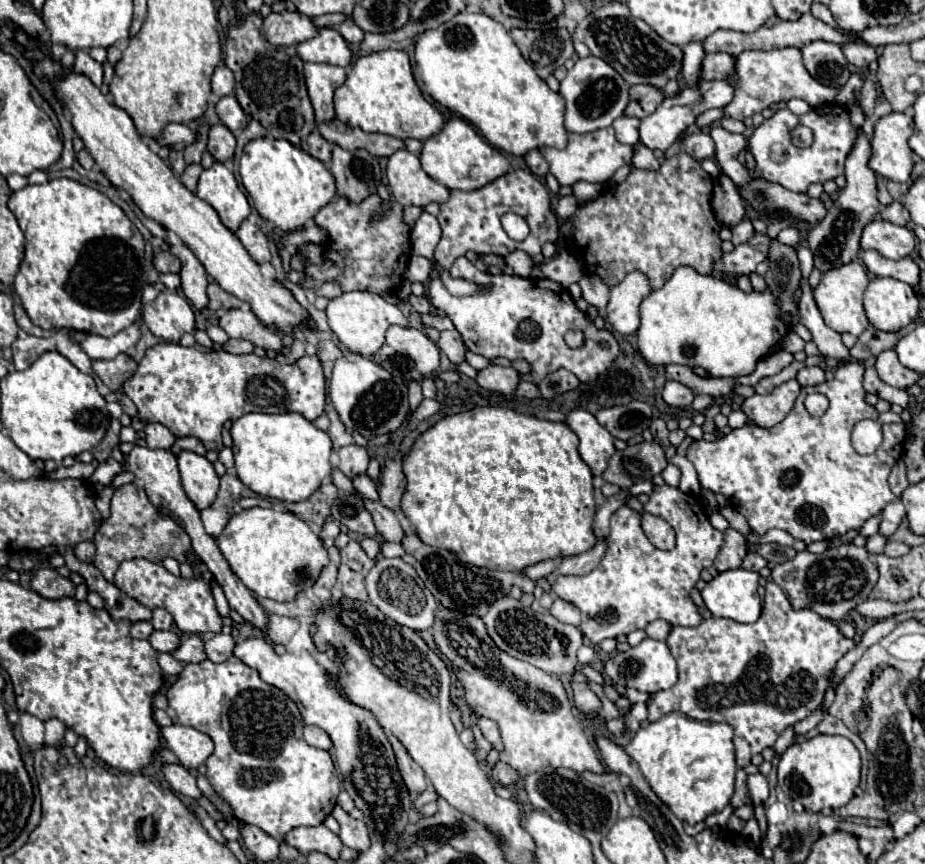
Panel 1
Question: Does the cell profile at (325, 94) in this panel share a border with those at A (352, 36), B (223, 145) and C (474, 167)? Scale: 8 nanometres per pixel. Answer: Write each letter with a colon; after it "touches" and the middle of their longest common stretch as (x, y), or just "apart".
A: apart
B: apart
C: apart

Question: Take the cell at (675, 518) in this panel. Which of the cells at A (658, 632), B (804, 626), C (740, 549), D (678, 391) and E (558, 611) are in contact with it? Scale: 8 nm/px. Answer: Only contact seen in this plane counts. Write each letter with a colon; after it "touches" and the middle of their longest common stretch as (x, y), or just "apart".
A: touches (658, 619)
B: touches (690, 627)
C: touches (720, 549)
D: apart
E: touches (573, 605)

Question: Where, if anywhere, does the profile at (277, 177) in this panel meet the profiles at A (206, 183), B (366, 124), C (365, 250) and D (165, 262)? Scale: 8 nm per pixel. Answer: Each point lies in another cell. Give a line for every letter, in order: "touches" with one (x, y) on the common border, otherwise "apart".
A: touches (245, 194)
B: apart
C: touches (323, 207)
D: apart

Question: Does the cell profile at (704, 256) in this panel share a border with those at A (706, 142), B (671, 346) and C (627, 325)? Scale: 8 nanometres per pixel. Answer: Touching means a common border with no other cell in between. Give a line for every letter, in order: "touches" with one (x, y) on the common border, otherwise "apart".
A: touches (690, 155)
B: touches (678, 267)
C: touches (634, 271)

